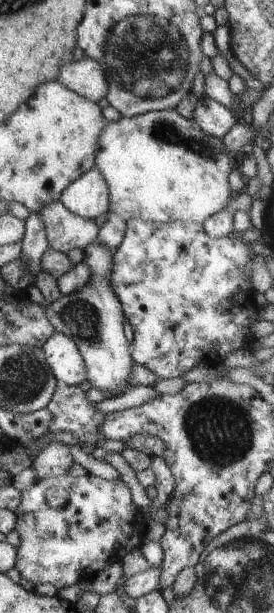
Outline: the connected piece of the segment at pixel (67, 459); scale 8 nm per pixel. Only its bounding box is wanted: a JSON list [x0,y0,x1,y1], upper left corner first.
[31,441,74,480]

